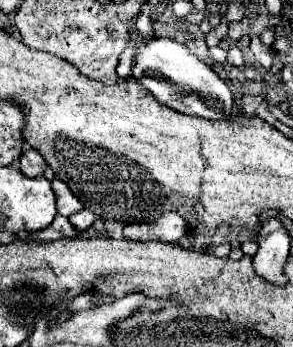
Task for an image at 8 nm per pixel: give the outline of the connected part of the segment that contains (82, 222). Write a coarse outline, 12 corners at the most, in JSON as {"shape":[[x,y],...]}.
{"shape":[[80,211],[68,217],[74,229],[86,231],[96,215]]}

